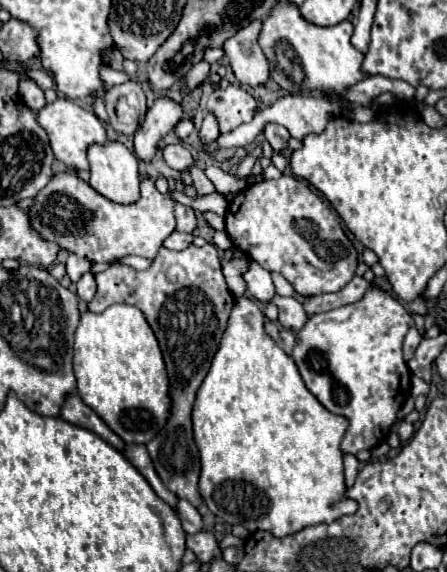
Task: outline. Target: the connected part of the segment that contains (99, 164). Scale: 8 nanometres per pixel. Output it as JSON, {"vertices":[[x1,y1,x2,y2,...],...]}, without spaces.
{"vertices":[[120,142,88,148,90,186,112,202,132,204,140,198,138,158]]}

